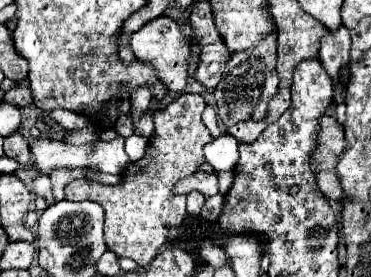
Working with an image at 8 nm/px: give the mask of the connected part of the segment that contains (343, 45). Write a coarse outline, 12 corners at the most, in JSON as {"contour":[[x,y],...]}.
{"contour":[[347,27],[327,31],[319,61],[333,79],[335,103],[347,95],[341,83],[349,63]]}

